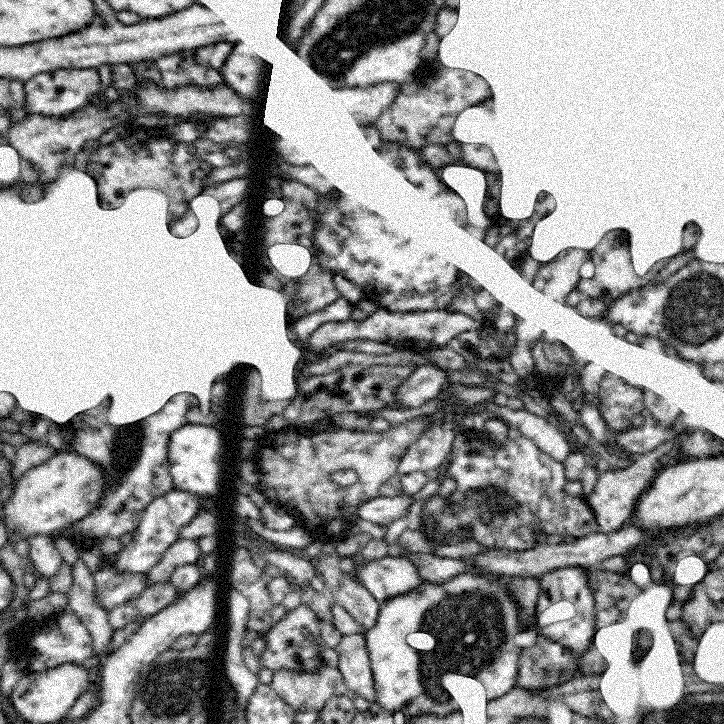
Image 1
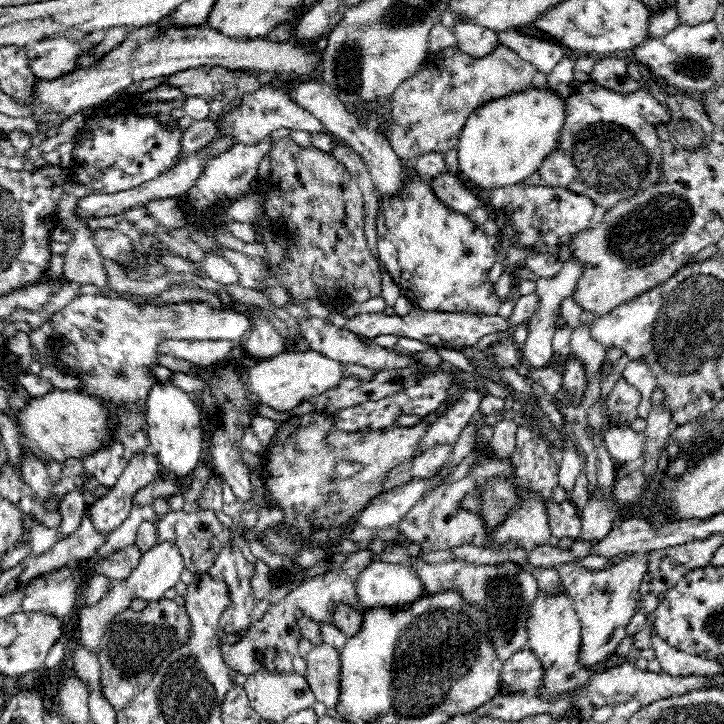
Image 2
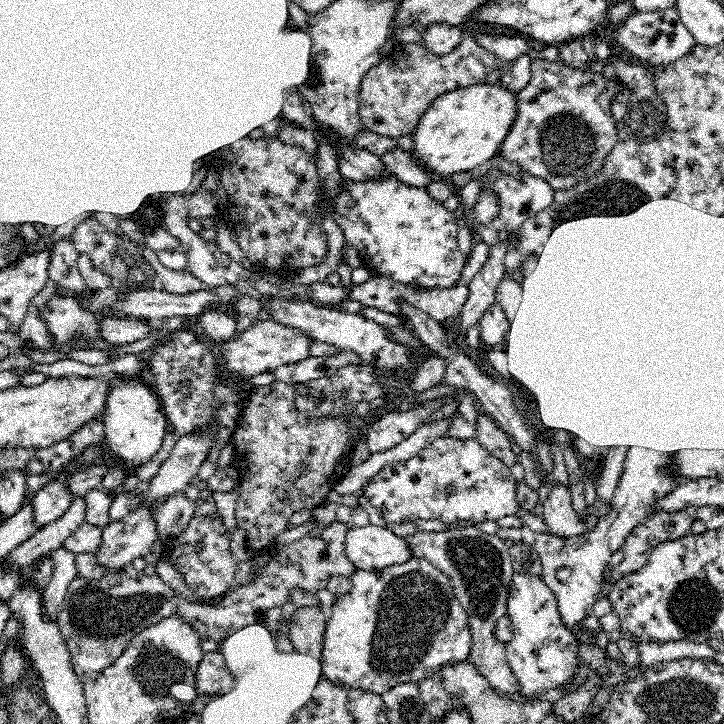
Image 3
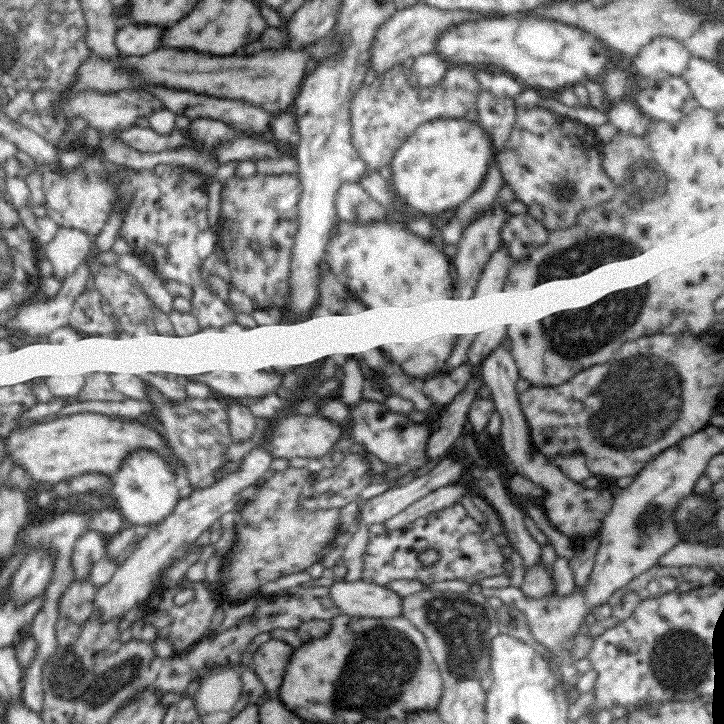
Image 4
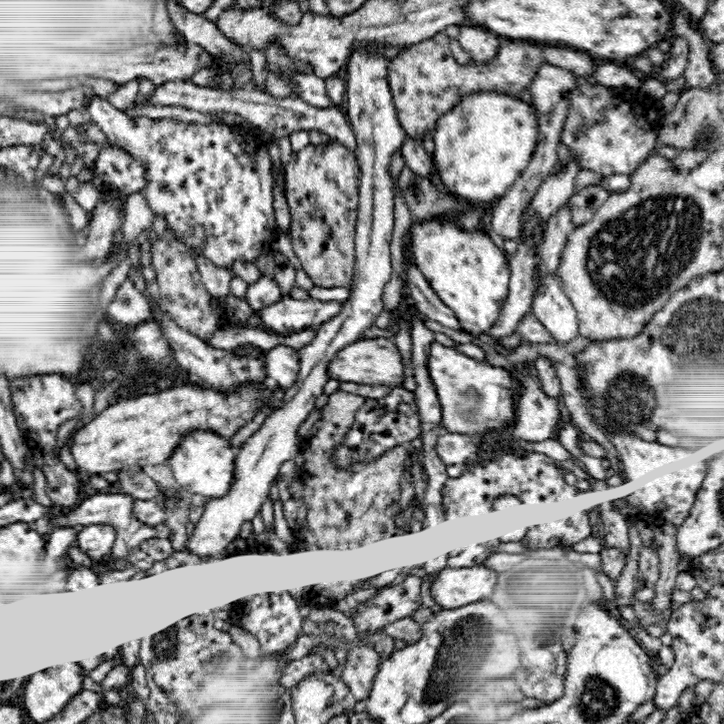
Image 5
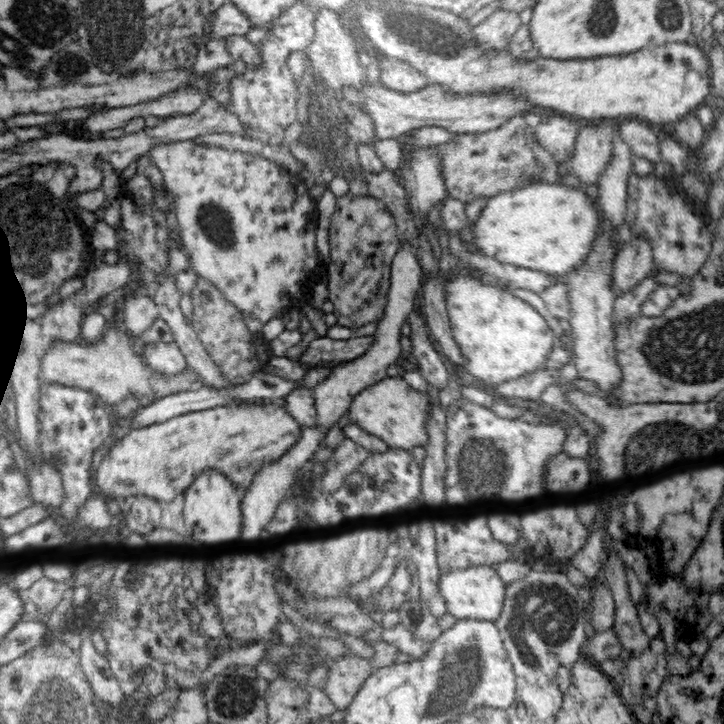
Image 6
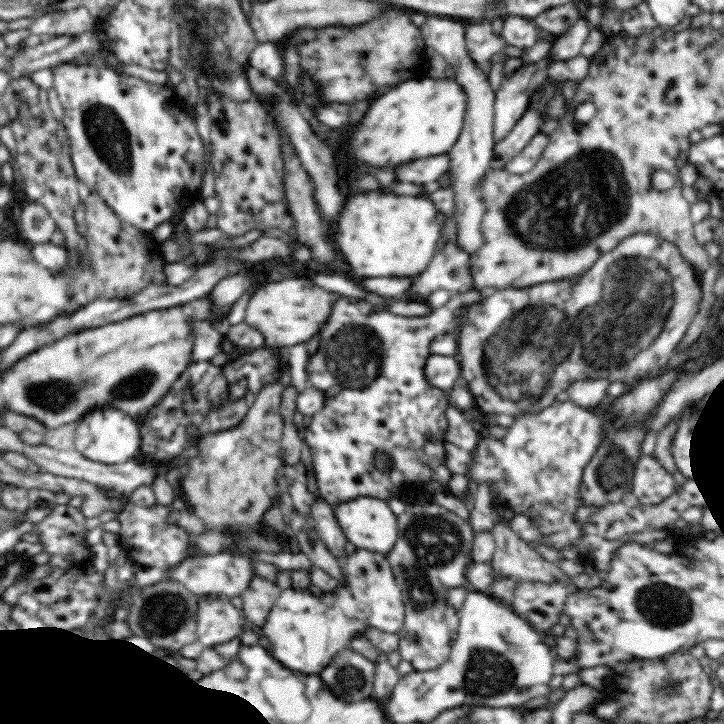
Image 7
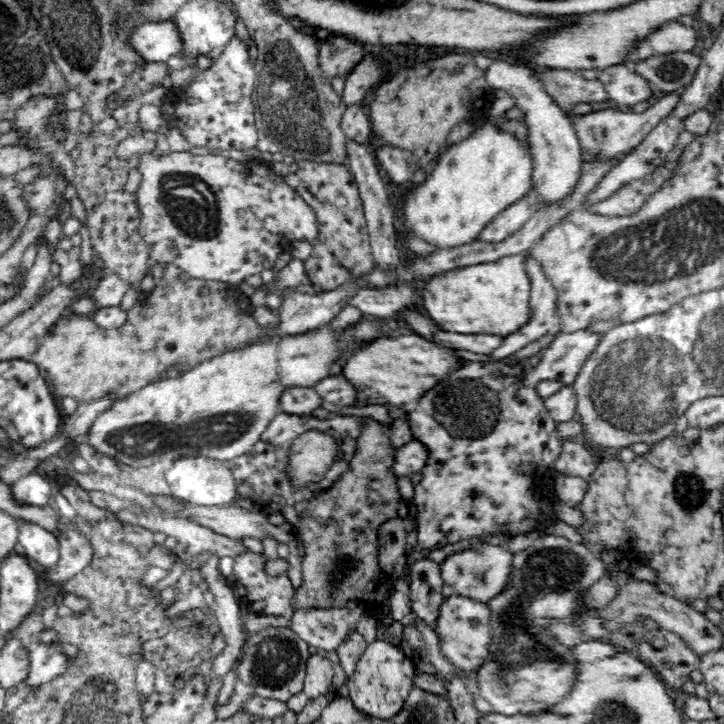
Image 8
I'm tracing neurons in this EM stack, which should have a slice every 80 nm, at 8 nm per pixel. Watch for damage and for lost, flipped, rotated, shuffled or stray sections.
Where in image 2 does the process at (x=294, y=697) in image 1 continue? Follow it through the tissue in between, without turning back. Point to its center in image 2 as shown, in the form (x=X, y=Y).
(x=273, y=696)

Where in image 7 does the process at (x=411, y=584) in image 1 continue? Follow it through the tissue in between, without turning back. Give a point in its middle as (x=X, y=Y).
(x=372, y=525)

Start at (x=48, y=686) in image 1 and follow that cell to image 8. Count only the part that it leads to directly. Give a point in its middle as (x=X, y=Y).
(x=11, y=668)

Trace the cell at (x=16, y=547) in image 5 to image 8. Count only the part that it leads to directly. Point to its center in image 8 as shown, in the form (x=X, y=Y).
(x=19, y=587)

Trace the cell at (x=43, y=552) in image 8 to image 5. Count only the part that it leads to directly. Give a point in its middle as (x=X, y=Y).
(x=82, y=579)

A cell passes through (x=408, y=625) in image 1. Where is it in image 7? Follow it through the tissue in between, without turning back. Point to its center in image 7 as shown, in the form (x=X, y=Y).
(x=306, y=629)

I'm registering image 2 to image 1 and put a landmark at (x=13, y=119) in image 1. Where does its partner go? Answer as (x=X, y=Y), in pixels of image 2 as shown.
(x=12, y=80)

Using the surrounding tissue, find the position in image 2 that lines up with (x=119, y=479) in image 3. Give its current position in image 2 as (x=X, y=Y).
(x=160, y=500)

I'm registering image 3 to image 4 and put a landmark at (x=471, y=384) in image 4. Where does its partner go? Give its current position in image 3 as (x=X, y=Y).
(x=476, y=304)

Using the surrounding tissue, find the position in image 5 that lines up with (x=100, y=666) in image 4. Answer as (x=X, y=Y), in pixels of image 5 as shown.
(x=197, y=646)

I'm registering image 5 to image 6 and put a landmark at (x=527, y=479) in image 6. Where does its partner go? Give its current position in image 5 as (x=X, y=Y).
(x=510, y=417)

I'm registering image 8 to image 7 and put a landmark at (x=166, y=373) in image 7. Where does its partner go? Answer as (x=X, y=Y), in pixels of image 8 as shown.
(x=250, y=422)

